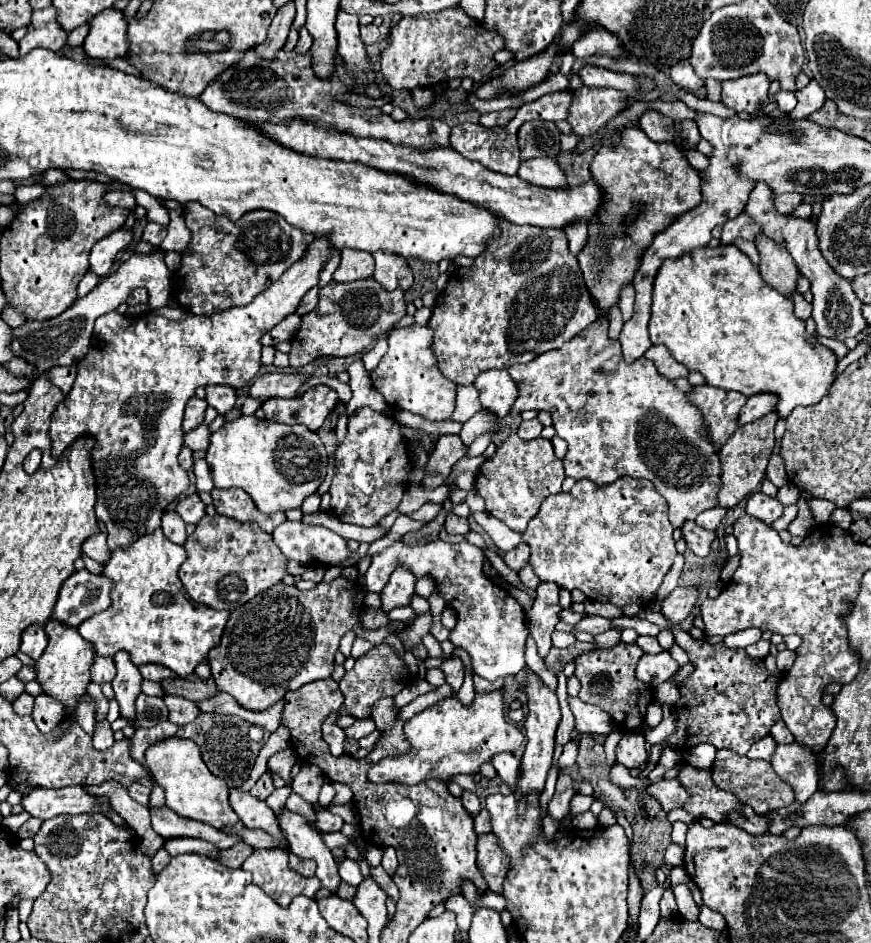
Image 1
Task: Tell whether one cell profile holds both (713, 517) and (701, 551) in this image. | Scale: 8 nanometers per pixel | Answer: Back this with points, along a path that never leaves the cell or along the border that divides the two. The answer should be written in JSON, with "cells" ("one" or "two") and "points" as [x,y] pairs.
{"cells":"two","points":[[694,520],[699,526],[701,526],[701,528],[706,528],[710,531],[715,531]]}

